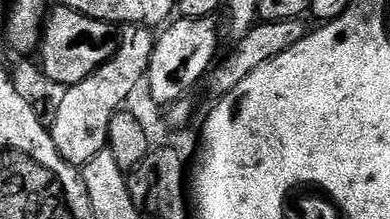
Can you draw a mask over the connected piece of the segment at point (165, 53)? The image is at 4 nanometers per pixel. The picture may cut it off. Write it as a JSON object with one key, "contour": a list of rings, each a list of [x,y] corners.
{"contour":[[[213,16],[191,18],[190,20],[177,18],[164,29],[166,32],[162,36],[158,35],[154,39],[153,53],[147,73],[147,88],[149,84],[149,92],[153,95],[155,103],[161,104],[160,106],[168,106],[176,100],[184,100],[189,91],[204,76],[206,79],[207,73],[214,67],[218,59],[217,43],[221,40],[215,21]]]}

